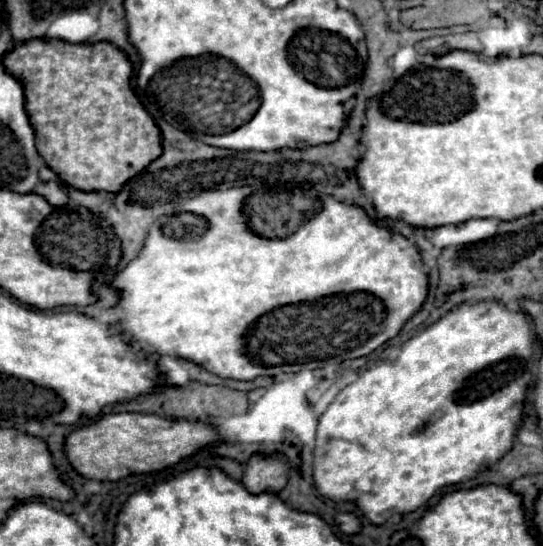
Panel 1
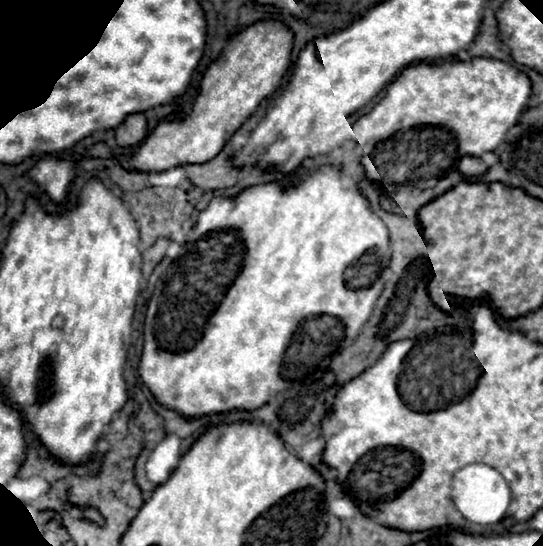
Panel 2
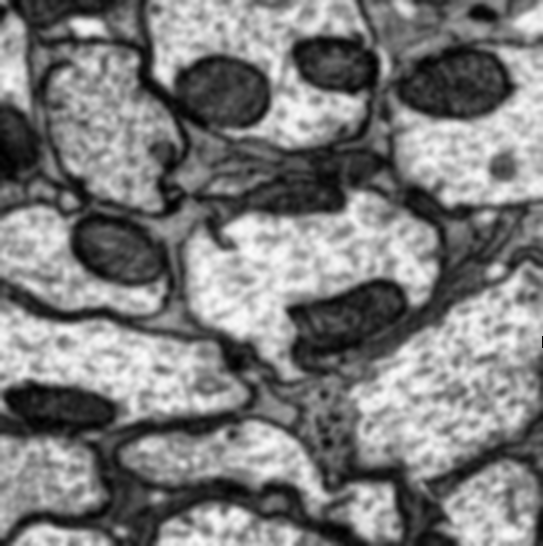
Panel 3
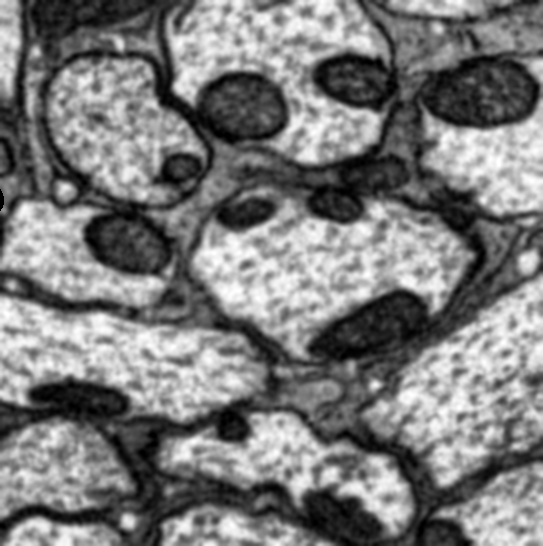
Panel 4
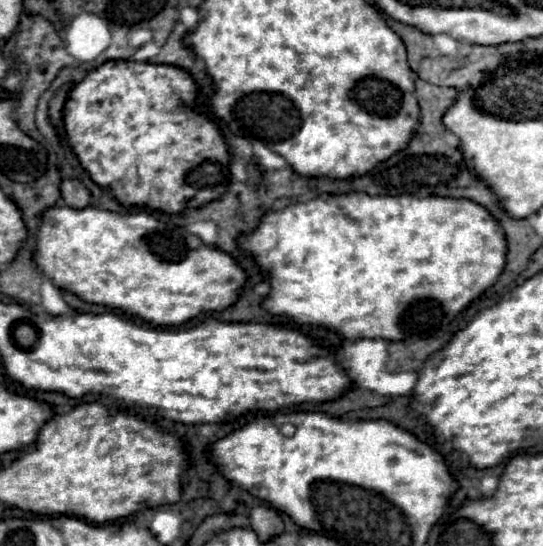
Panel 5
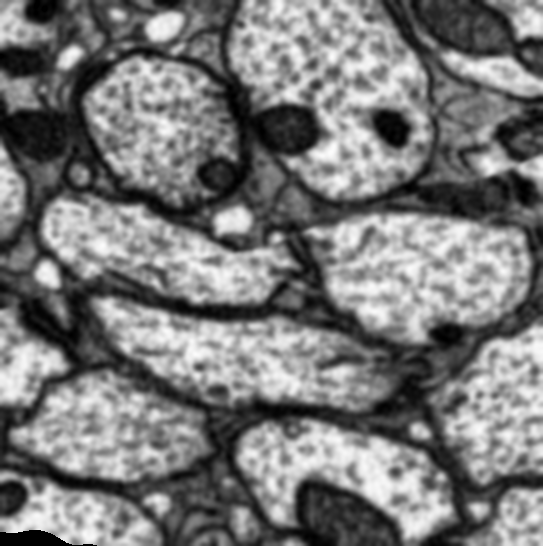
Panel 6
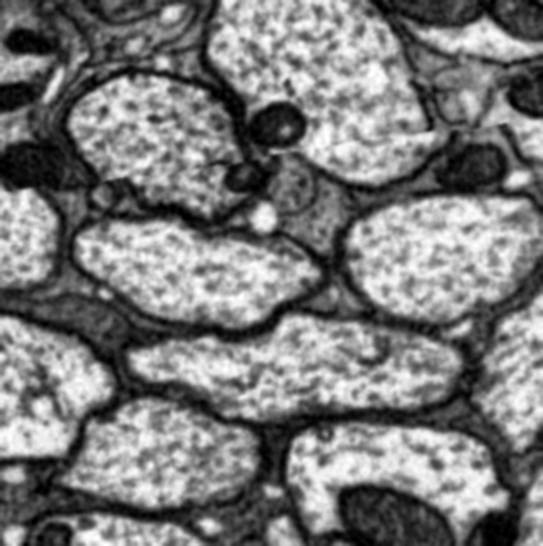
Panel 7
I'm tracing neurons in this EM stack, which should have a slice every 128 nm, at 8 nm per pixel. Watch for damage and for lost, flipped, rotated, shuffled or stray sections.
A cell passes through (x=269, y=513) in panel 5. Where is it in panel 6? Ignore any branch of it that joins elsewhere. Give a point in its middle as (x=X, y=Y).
(x=244, y=524)

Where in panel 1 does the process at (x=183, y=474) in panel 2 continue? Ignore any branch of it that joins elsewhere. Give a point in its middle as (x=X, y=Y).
(x=472, y=136)

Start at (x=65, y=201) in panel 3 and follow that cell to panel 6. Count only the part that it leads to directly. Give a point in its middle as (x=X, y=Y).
(x=79, y=174)

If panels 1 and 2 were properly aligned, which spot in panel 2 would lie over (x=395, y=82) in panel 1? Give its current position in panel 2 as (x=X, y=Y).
(x=328, y=507)

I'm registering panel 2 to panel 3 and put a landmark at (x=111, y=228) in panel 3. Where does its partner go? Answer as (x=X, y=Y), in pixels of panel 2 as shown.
(x=422, y=179)

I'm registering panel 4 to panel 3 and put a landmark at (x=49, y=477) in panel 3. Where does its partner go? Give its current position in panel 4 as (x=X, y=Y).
(x=40, y=467)

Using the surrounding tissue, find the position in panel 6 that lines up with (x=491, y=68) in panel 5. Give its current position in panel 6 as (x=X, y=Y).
(x=503, y=110)

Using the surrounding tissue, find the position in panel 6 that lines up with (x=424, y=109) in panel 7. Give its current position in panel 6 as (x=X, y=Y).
(x=445, y=140)

